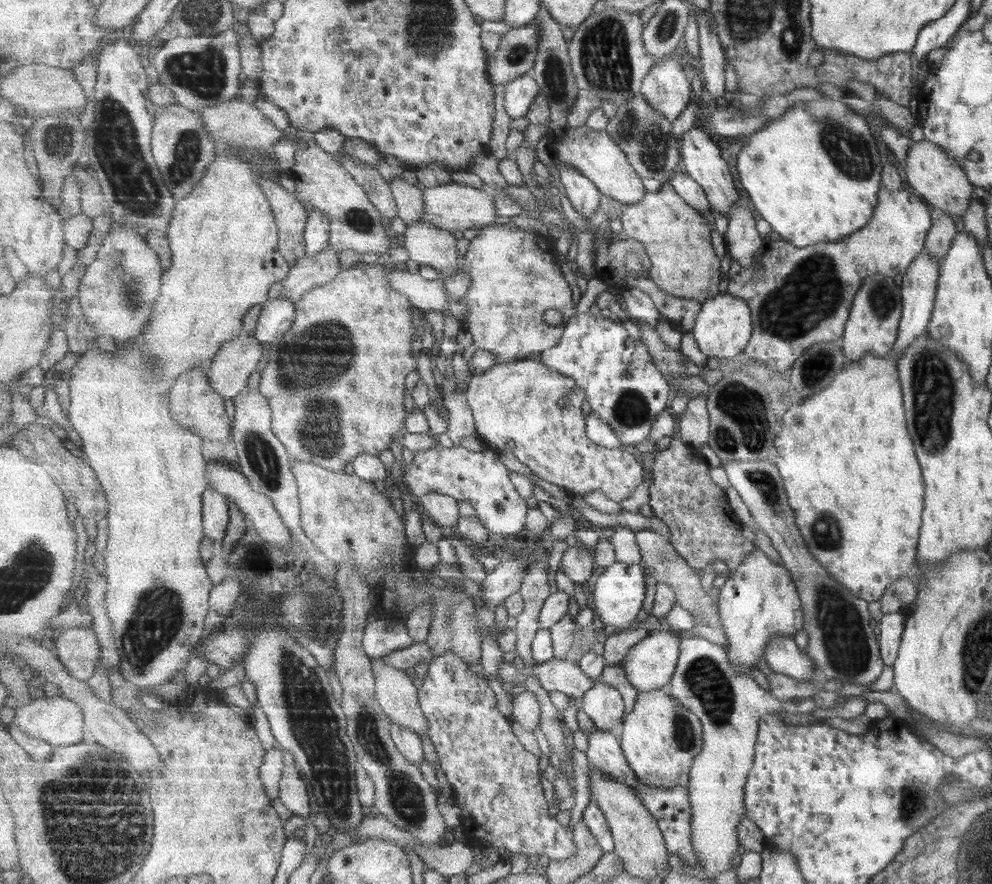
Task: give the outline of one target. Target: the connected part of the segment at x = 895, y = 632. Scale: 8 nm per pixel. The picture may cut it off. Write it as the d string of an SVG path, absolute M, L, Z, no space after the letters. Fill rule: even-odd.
M888 612L879 624L878 653L884 666L892 666L897 654L904 618L898 612Z

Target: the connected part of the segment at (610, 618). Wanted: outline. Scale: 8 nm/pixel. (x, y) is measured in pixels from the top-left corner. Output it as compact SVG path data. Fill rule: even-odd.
M617 562L612 566L609 566L607 569L604 569L599 572L599 574L594 579L592 591L593 591L593 600L595 604L595 611L600 620L605 624L605 626L614 626L616 630L629 629L631 626L637 625L637 616L639 612L644 608L644 602L646 599L647 592L647 579L646 570L642 565L635 564L626 564Z

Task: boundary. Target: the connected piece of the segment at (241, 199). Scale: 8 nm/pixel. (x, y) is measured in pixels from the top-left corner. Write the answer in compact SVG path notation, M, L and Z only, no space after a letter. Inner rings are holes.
M220 147L216 153L216 159L208 166L209 170L205 173L193 192L185 198L177 201L172 222L168 228L168 239L172 250L172 265L169 272L163 274L163 292L161 298L155 304L153 316L145 328L145 334L133 338L129 348L119 349L113 354L103 352L99 348L92 348L83 354L76 362L76 365L69 370L69 389L70 405L68 414L71 418L73 429L80 436L82 441L83 454L86 456L90 465L97 473L101 484L104 486L106 497L108 498L108 541L104 552L105 573L108 582L106 594L107 610L113 621L115 642L121 657L121 673L130 683L136 684L142 693L152 694L150 690L154 686L165 684L175 678L179 670L186 670L190 660L197 654L204 632L206 631L206 618L211 609L210 595L214 587L212 577L209 576L206 563L200 551L202 540L206 537L204 531L204 492L210 486L208 479L208 460L203 456L204 440L197 434L185 430L179 426L171 412L169 412L169 394L171 388L181 374L192 370L195 366L203 366L205 372L210 371L213 359L219 355L221 347L226 343L234 343L243 331L244 318L248 315L251 308L258 305L267 304L272 295L276 292L282 281L287 278L290 272L290 264L280 251L280 229L274 215L272 205L265 196L258 180L265 174L255 167L254 154L246 158L240 149ZM149 362L155 362L161 371L161 380L153 384L145 384L145 372L149 368Z

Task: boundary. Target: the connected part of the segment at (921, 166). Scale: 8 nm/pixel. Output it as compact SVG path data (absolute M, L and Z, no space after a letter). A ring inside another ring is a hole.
M923 139L910 143L903 166L906 174L905 182L909 184L911 192L929 206L939 208L958 222L974 195L972 184L958 167L956 160L943 152L941 147Z

